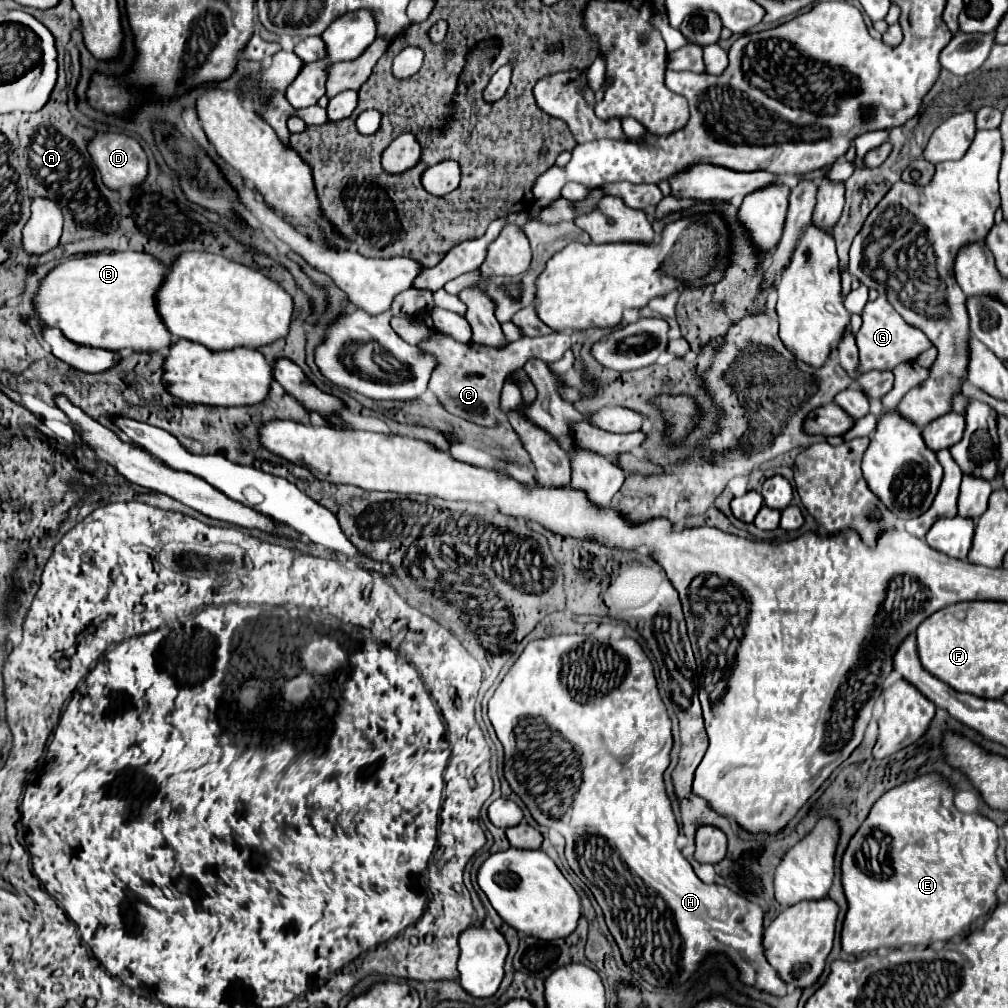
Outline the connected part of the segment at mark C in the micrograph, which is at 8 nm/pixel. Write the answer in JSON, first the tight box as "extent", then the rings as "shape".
{"extent":[418,332,570,426],"shape":[[[432,332],[430,338],[418,344],[424,354],[436,358],[436,366],[432,370],[428,390],[436,394],[440,406],[452,416],[464,418],[478,426],[498,426],[498,410],[500,410],[500,390],[506,376],[522,368],[530,358],[540,358],[544,362],[556,362],[570,348],[570,336],[566,332],[554,332],[540,338],[520,338],[510,342],[506,350],[488,348],[476,342],[458,342],[448,334]]]}

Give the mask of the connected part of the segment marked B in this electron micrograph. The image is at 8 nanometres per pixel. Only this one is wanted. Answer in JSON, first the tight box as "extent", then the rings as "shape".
{"extent":[32,252,172,352],"shape":[[[110,252],[110,254],[90,254],[90,256],[82,256],[82,258],[72,258],[72,260],[66,260],[66,262],[60,262],[56,268],[52,268],[42,280],[40,280],[40,286],[32,298],[34,302],[34,312],[36,312],[36,318],[40,322],[40,326],[44,328],[58,328],[64,338],[68,338],[70,342],[78,342],[80,346],[92,346],[92,348],[104,348],[104,350],[136,350],[136,352],[146,352],[148,348],[150,350],[160,350],[160,348],[168,348],[172,344],[172,336],[170,332],[166,330],[162,318],[158,316],[156,312],[156,300],[154,300],[154,294],[156,294],[156,288],[158,284],[162,284],[164,280],[164,274],[166,274],[166,266],[158,264],[150,254],[144,254],[144,252]]]}

